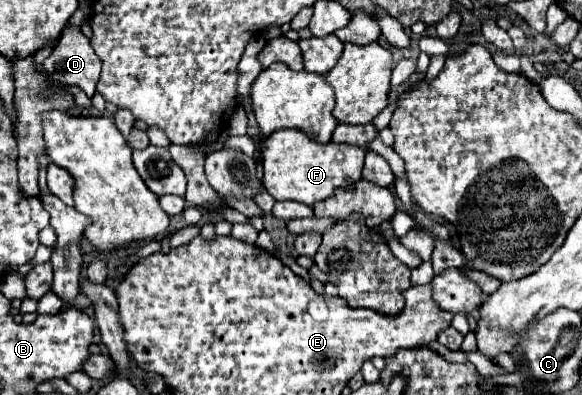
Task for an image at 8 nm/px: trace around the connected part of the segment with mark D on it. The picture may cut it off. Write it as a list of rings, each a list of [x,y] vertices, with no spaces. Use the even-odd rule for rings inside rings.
[[[65,27],[41,69],[57,83],[79,87],[87,97],[93,97],[101,73],[101,59],[79,27]]]

